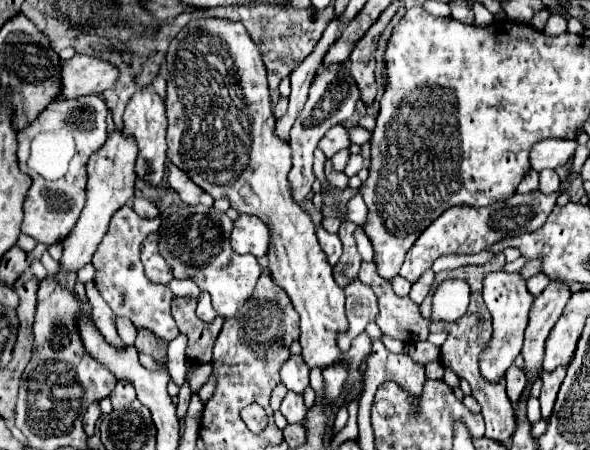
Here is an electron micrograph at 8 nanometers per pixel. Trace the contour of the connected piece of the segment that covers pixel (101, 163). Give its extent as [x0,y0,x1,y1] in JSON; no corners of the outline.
[61,128,137,272]

